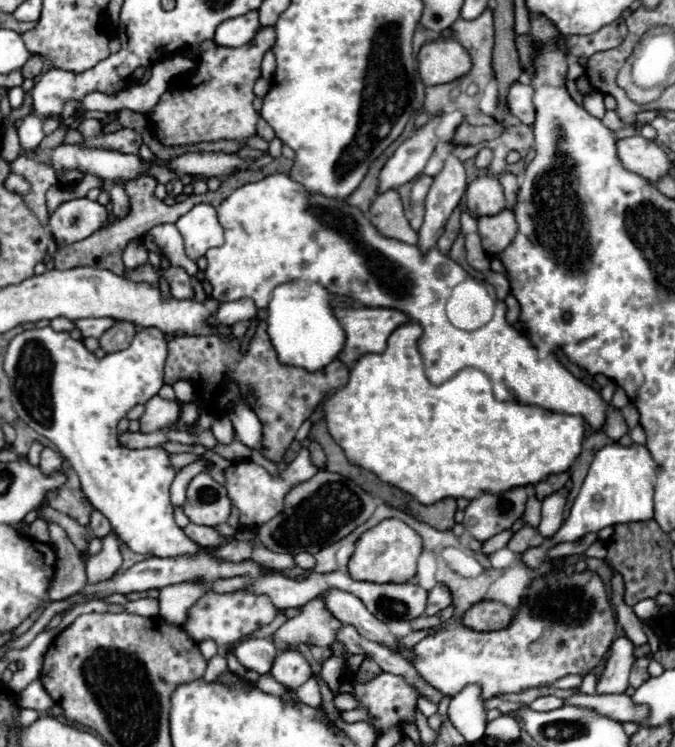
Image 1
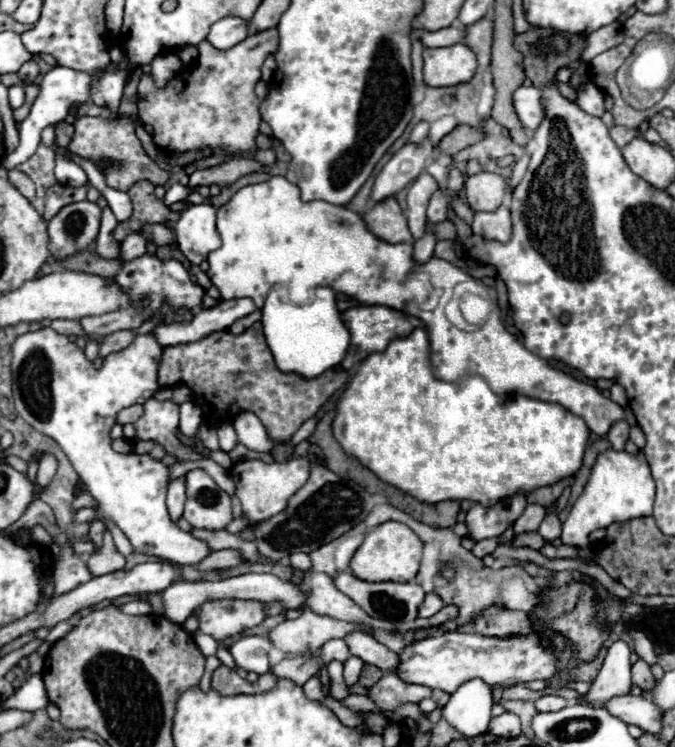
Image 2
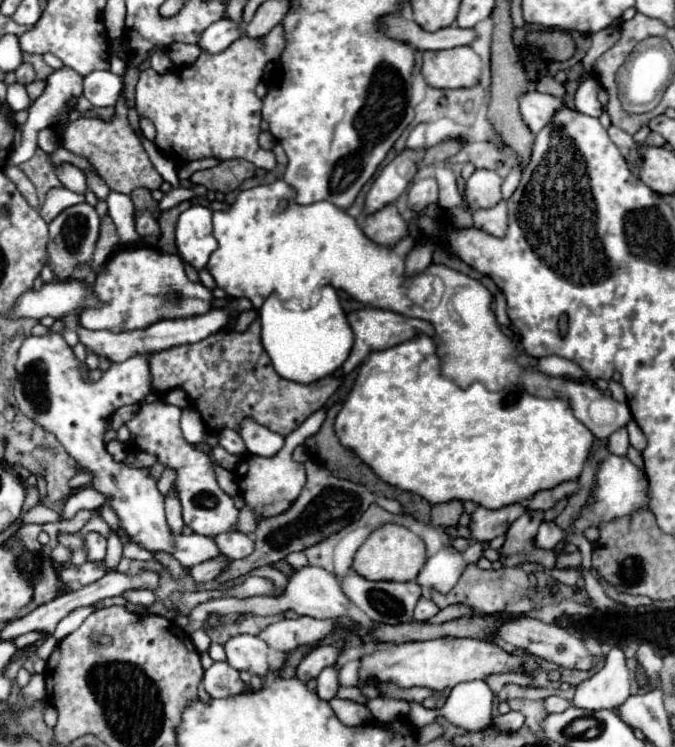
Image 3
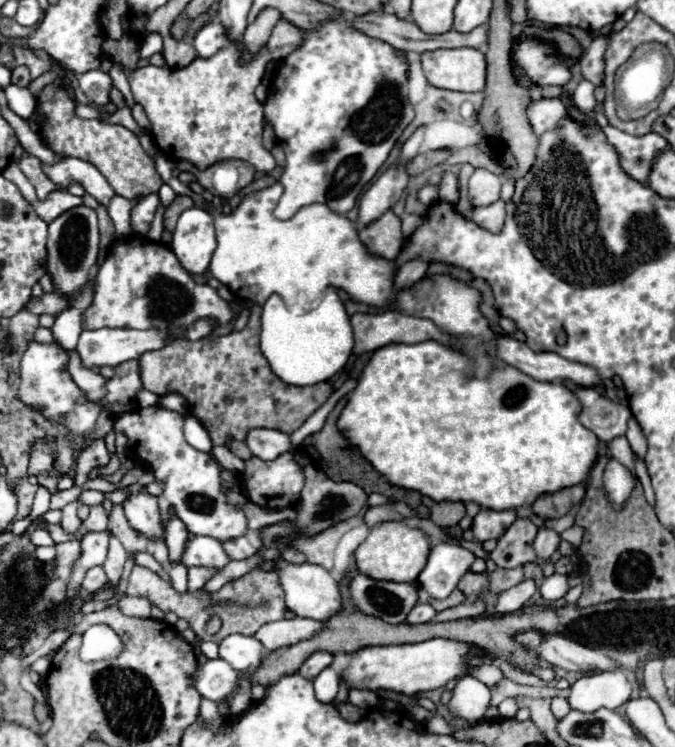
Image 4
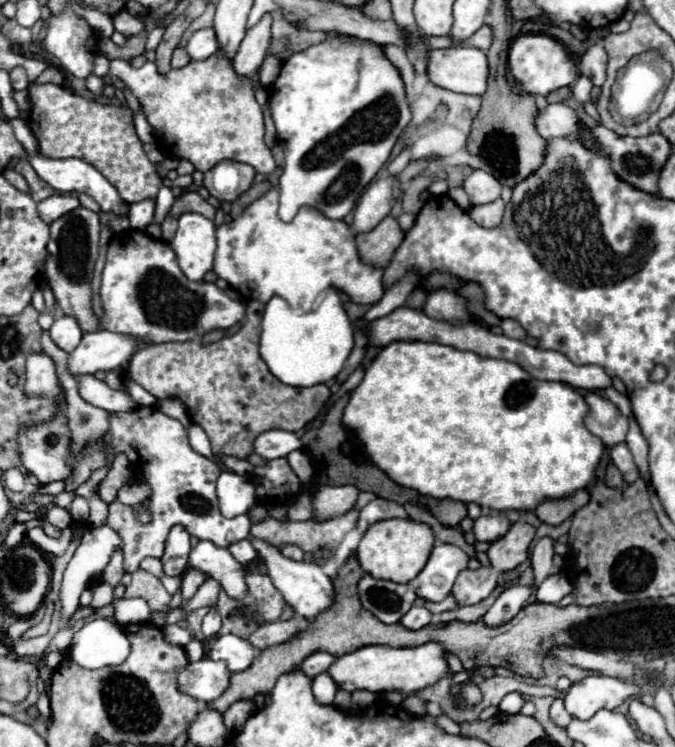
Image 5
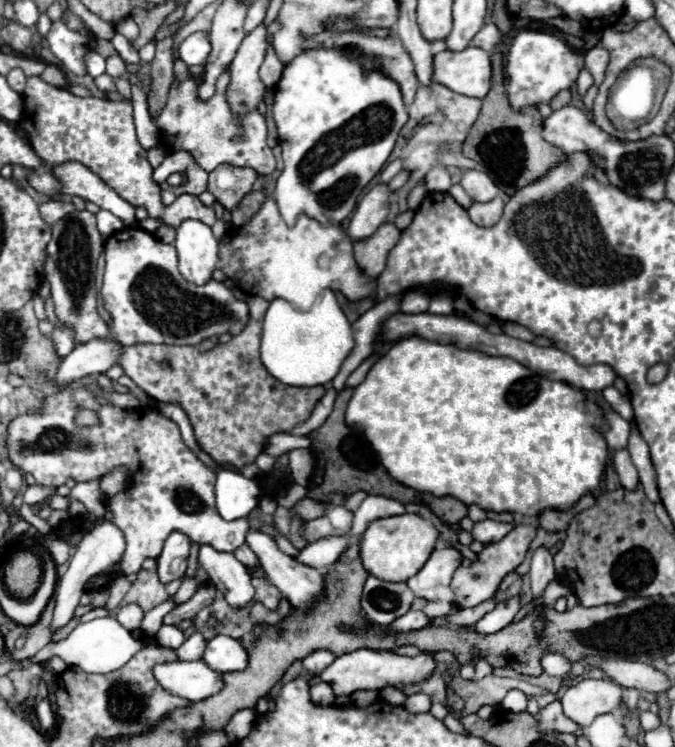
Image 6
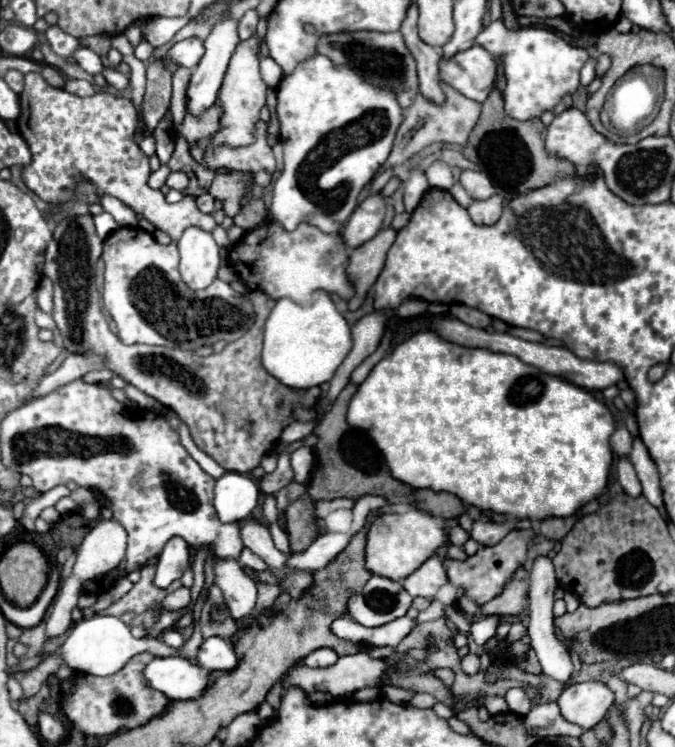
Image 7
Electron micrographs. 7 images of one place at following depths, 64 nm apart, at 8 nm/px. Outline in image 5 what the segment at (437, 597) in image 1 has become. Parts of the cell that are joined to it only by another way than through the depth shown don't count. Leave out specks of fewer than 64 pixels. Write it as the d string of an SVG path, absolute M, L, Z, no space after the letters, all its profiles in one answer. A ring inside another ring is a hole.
M412 606L408 614L402 618L402 626L410 630L420 630L428 626L430 622L432 622L432 614L426 608L418 608L418 606Z

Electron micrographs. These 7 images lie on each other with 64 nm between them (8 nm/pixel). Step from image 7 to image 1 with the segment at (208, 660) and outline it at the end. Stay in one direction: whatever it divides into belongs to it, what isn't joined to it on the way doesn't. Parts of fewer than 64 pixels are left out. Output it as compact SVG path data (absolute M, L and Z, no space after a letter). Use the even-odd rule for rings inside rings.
M246 638L232 652L244 668L256 670L258 674L270 672L274 662L274 642L270 638Z

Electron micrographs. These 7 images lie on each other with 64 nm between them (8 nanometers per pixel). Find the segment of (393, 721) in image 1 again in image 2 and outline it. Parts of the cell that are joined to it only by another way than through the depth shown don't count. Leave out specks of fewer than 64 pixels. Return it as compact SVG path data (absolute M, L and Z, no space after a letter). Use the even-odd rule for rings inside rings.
M384 674L372 688L370 688L370 698L376 702L376 706L382 712L394 710L396 706L404 702L420 702L424 698L430 698L432 690L428 686L418 686L418 684L404 684L398 676L394 674Z

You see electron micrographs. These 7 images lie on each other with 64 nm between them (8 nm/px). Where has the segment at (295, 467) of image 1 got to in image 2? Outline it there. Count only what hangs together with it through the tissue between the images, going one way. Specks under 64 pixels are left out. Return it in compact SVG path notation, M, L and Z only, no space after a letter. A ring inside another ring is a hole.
M260 458L240 460L230 468L230 476L236 482L236 496L242 502L242 512L248 518L248 522L254 526L260 520L268 520L270 516L282 512L288 500L306 484L308 460L306 458L298 458L298 460L288 458L284 462L264 462ZM242 466L248 466L248 470L242 470Z

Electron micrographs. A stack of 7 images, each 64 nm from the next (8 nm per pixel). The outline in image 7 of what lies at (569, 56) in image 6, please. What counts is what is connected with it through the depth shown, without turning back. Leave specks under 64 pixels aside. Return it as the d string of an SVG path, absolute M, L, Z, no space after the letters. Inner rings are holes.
M502 20L490 22L476 38L476 44L484 46L490 54L502 60L502 70L506 76L504 90L504 112L506 116L528 122L540 118L544 112L554 110L554 106L564 98L572 96L580 88L580 70L588 60L584 48L570 46L564 38L556 36L544 28L518 28L510 30Z

